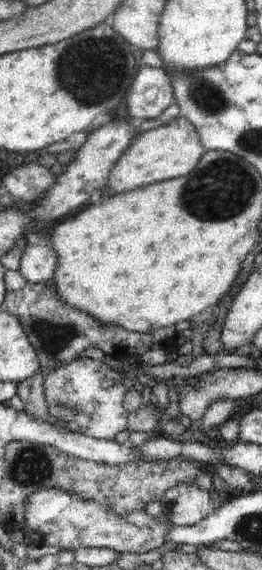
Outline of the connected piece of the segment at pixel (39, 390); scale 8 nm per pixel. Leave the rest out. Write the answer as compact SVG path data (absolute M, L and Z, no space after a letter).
M36 370L33 376L21 381L17 390L17 396L24 403L23 410L43 421L49 419L48 406L46 406L46 399L44 398L44 380L50 370Z

